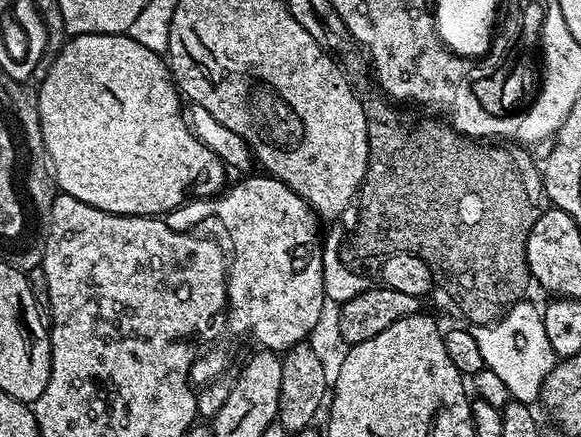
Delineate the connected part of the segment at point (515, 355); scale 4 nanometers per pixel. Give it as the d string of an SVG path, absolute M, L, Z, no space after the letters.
M522 299L512 305L492 325L478 325L472 330L475 343L479 343L479 352L483 355L485 368L495 371L499 379L507 386L510 398L514 401L532 402L535 397L535 381L533 377L543 379L553 369L555 354L547 339L547 331L543 327L542 310L533 309L529 299Z

